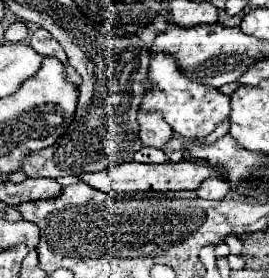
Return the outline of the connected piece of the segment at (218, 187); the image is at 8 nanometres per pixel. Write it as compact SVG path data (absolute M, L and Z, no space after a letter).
M207 177L207 181L203 181L203 185L199 187L197 195L201 199L219 201L219 199L225 199L225 195L229 193L229 189L231 189L231 185L223 177Z

